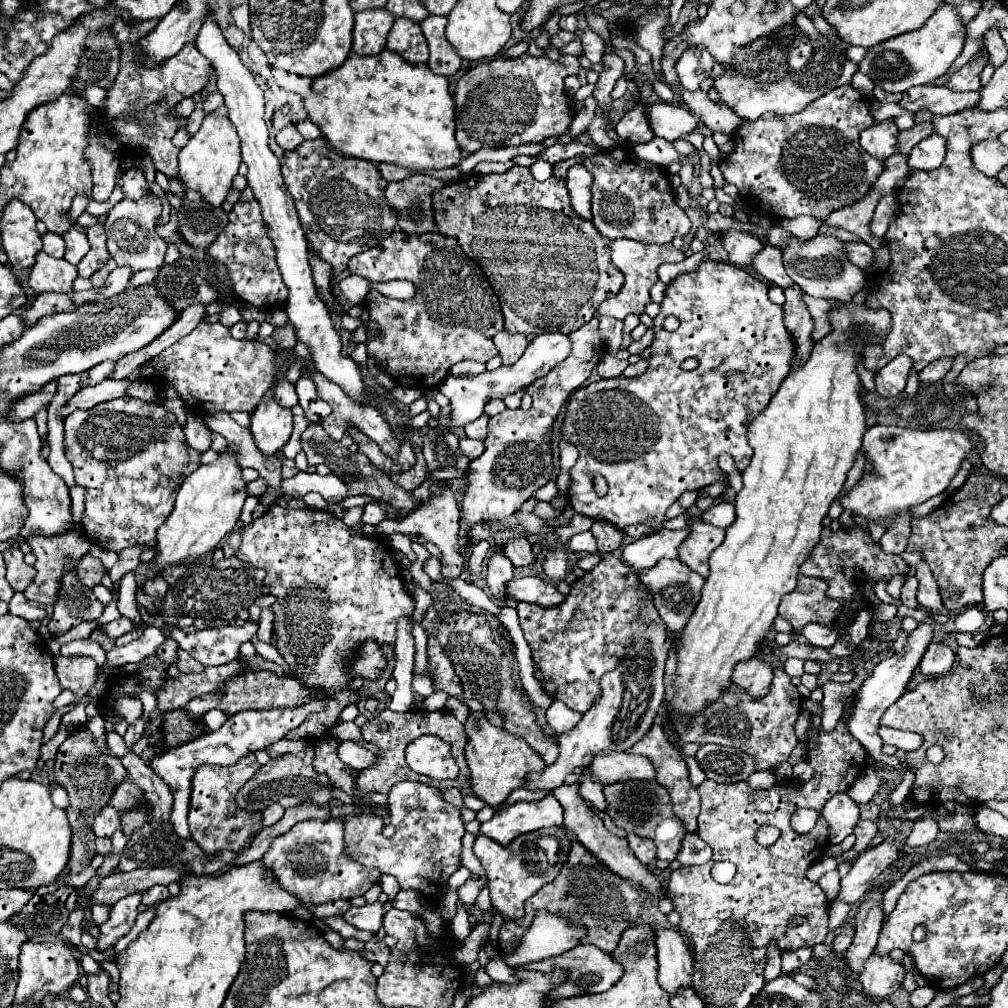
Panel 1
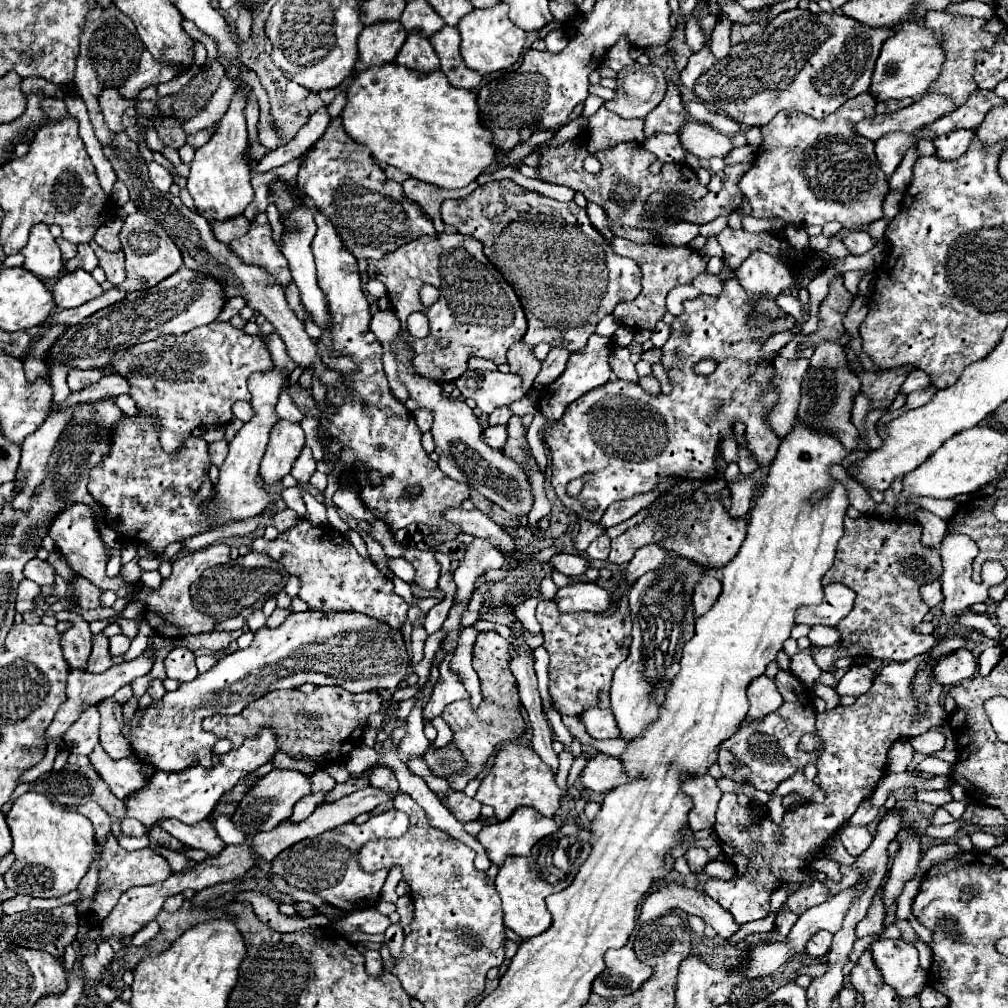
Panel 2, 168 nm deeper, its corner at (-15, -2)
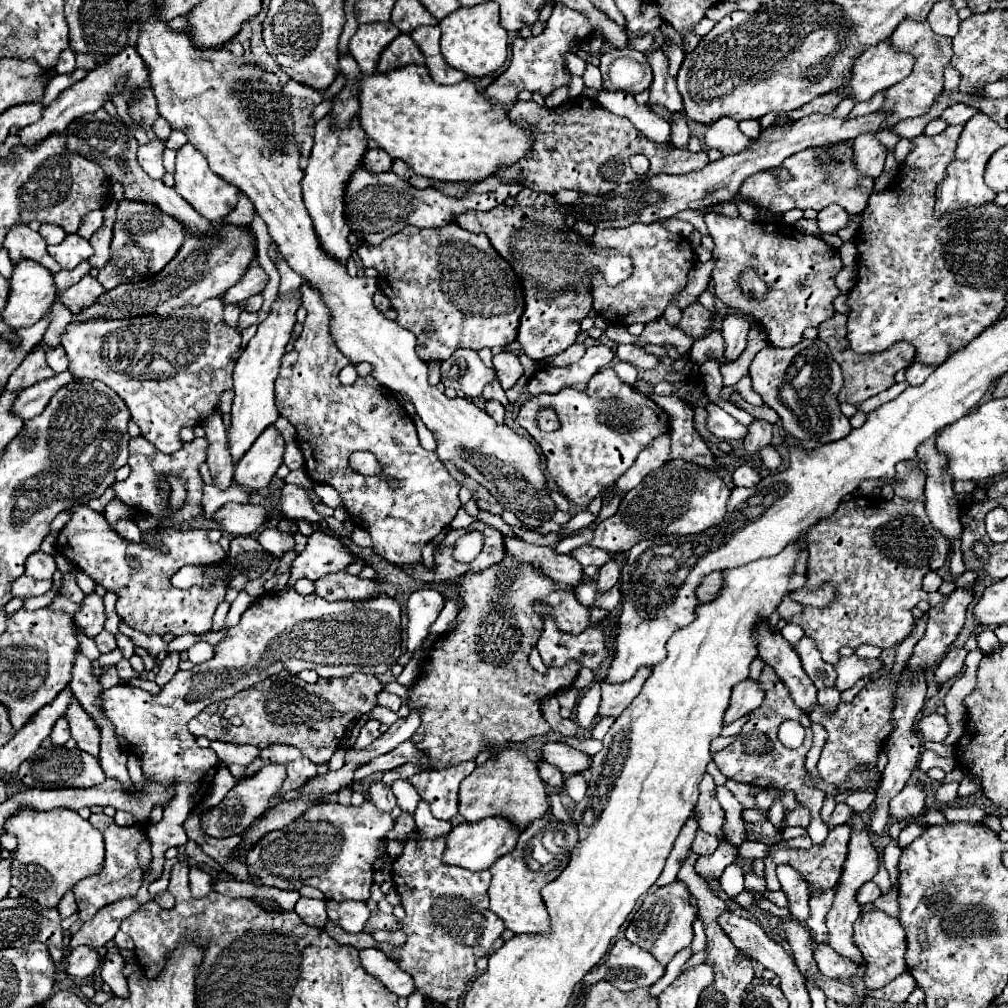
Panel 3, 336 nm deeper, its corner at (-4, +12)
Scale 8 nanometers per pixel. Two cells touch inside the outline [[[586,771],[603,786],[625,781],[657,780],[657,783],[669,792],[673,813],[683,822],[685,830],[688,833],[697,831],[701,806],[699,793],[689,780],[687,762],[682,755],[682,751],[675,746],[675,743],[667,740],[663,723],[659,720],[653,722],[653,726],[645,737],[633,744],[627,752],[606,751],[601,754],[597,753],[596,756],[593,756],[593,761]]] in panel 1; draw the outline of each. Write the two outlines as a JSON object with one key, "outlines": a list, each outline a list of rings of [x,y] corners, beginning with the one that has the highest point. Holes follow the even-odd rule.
{"outlines":[[[[659,720],[653,722],[653,726],[651,726],[651,729],[649,729],[645,737],[642,737],[640,741],[633,744],[626,753],[642,755],[642,757],[647,757],[647,759],[653,763],[656,771],[655,780],[669,792],[673,813],[683,822],[682,824],[685,826],[685,830],[687,830],[688,833],[696,832],[698,828],[701,799],[697,788],[694,787],[691,780],[689,780],[687,762],[682,755],[682,751],[675,746],[675,743],[667,740],[663,729],[663,723]]],[[[618,751],[597,753],[586,771],[603,786],[625,781],[655,780],[656,776],[654,765],[647,757]]]]}

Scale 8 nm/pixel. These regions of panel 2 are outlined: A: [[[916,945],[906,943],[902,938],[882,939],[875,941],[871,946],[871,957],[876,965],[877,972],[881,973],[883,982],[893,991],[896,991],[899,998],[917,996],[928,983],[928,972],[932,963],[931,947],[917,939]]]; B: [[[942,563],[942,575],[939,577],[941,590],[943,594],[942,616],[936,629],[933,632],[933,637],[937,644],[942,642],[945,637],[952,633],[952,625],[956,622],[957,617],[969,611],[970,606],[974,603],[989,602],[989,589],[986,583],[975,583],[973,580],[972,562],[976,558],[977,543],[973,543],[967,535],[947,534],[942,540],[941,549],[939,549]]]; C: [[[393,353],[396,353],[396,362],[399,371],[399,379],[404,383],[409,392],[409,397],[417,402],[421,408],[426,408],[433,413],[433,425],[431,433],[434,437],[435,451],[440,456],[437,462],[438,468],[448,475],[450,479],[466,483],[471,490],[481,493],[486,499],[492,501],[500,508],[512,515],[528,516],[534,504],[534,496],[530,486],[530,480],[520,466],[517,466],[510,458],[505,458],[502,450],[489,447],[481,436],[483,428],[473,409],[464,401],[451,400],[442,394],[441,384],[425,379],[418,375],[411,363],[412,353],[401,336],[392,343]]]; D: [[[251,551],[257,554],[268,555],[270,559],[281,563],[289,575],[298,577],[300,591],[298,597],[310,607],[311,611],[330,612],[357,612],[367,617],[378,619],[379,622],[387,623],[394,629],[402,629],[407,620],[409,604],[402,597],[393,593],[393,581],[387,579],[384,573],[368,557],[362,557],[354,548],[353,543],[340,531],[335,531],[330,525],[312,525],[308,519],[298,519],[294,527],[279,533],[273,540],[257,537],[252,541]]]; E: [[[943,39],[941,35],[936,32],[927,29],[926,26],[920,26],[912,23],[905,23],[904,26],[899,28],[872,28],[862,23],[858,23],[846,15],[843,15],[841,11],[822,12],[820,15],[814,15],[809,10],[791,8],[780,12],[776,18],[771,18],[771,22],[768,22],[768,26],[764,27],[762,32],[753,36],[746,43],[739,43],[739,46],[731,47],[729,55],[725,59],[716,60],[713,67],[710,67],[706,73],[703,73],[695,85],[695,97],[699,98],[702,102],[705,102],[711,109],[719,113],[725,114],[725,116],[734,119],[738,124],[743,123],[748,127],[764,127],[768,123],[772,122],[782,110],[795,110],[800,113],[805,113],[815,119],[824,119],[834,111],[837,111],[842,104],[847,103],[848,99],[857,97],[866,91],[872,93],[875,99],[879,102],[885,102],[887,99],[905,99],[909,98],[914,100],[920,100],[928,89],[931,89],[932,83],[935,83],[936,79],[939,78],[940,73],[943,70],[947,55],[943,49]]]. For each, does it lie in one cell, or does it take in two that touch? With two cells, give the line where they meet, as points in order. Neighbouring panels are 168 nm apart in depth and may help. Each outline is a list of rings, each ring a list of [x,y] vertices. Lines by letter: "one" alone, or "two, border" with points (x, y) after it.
A: two, border (915, 946), (919, 964), (928, 971)
B: one
C: one
D: one
E: two, border (896, 29), (881, 45), (871, 74), (869, 90)

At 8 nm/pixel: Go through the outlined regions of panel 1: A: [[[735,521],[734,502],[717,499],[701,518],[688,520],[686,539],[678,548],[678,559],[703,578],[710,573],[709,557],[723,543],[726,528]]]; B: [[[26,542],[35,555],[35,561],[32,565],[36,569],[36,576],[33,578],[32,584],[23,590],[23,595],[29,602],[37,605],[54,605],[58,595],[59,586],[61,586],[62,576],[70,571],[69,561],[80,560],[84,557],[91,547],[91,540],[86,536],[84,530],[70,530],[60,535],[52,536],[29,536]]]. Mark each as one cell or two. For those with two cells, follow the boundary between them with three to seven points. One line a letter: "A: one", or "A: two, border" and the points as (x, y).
A: two, border (701, 517), (704, 521), (725, 529)
B: one

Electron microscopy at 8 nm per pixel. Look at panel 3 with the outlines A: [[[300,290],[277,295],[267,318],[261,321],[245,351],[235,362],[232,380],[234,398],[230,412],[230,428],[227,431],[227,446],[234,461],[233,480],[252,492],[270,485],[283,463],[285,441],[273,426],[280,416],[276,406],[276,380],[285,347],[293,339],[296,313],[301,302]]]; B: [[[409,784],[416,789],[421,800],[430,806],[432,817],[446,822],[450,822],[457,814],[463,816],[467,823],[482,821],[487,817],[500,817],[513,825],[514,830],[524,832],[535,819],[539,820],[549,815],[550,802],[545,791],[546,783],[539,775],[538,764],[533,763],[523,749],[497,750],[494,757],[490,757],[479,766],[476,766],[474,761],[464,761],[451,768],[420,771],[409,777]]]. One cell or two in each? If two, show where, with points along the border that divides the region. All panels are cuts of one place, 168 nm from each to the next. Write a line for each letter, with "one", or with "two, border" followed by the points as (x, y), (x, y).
A: two, border (272, 426), (270, 425), (234, 462)
B: two, border (475, 765), (459, 784), (457, 794), (458, 813)

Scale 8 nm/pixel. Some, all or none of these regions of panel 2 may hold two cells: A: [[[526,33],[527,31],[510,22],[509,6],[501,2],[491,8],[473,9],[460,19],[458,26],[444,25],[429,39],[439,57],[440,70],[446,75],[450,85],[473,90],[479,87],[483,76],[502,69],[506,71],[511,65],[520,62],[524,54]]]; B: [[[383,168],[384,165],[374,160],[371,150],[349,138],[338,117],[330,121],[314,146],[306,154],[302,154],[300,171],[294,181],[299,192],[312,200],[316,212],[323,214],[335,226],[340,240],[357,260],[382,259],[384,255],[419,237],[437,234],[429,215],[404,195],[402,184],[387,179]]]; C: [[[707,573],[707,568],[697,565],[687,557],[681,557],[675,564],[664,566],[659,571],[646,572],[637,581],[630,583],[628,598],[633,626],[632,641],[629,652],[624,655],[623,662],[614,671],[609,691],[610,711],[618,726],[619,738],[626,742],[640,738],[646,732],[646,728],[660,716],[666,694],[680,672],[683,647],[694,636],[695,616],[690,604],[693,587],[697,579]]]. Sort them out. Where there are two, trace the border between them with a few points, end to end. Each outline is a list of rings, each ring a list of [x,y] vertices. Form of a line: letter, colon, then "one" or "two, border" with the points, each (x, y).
A: two, border (457, 26), (460, 36), (459, 50), (461, 59), (471, 69), (477, 70), (483, 75)
B: one
C: one

